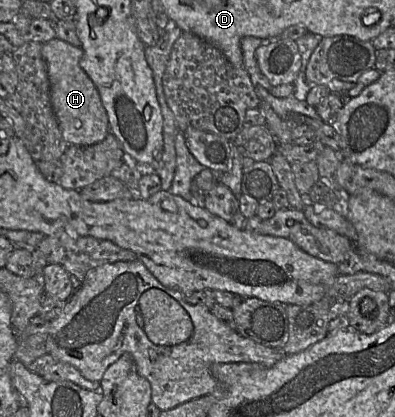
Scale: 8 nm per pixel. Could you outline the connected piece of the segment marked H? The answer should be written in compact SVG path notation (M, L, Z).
M55 38L43 44L42 56L47 63L51 104L64 140L80 146L104 140L110 133L108 115L95 84L80 66L82 48Z

